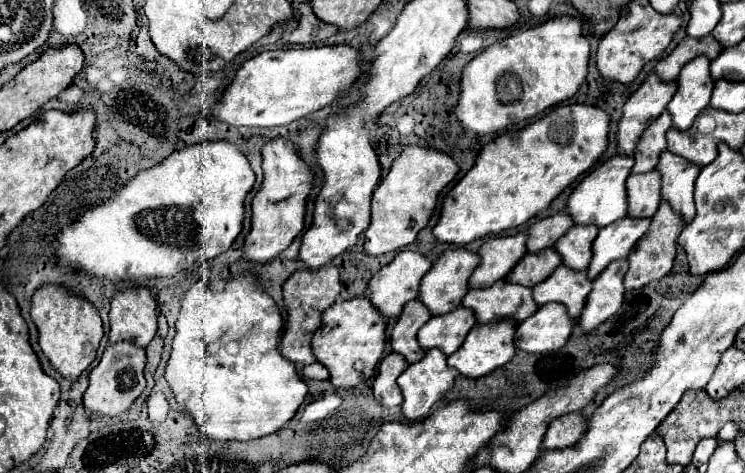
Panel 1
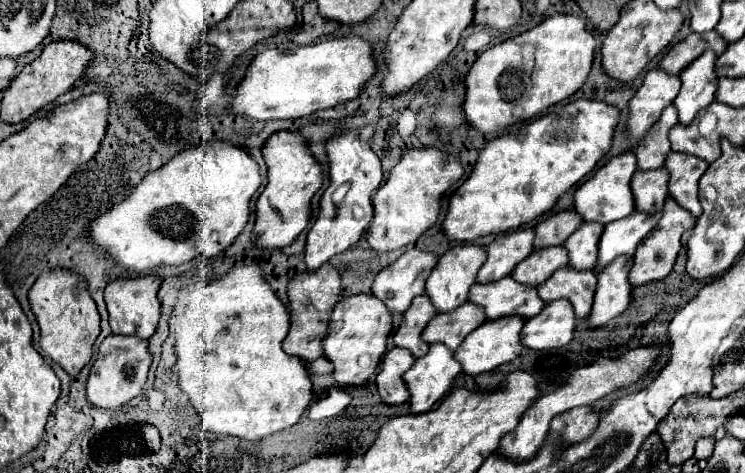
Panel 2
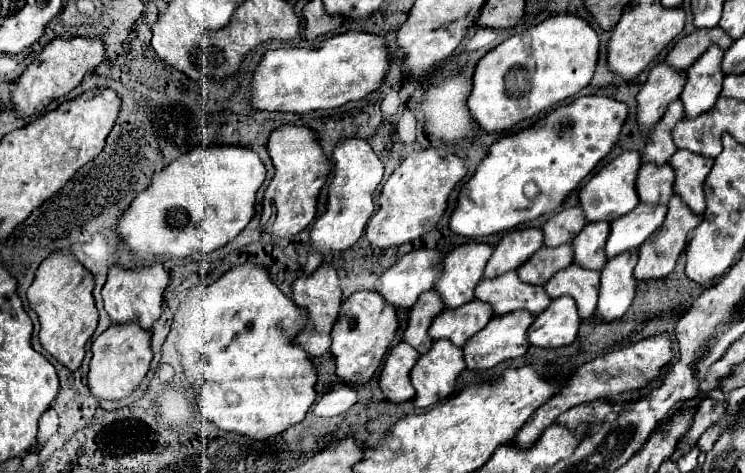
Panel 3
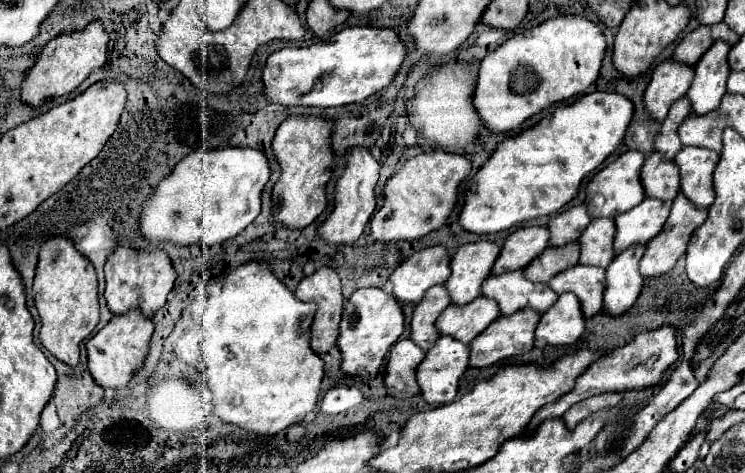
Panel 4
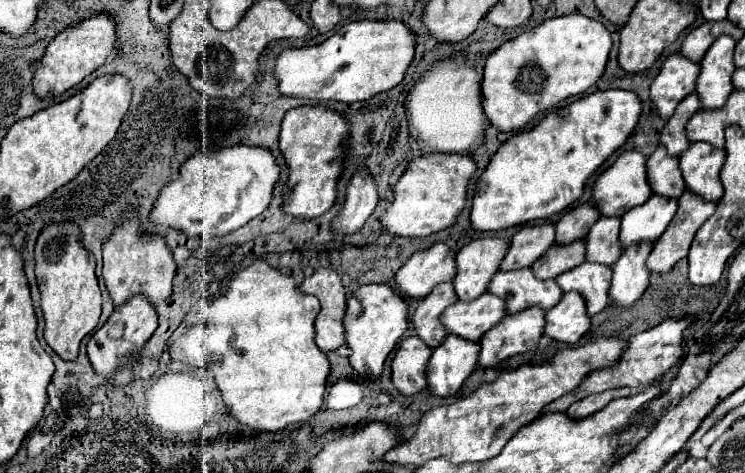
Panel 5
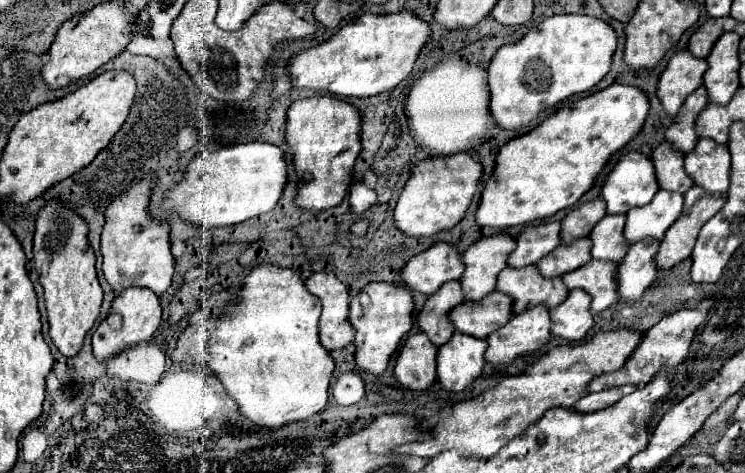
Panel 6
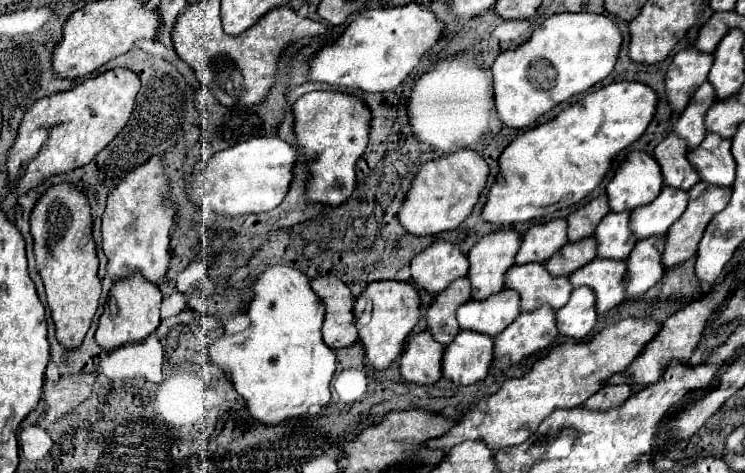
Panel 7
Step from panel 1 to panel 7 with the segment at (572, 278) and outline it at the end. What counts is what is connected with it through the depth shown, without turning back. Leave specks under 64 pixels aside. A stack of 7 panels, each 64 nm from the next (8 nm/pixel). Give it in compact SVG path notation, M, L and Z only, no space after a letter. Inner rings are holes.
M594 258L590 264L582 266L568 276L574 288L588 286L596 294L596 310L604 314L606 310L624 302L624 284L626 284L626 264L616 260Z

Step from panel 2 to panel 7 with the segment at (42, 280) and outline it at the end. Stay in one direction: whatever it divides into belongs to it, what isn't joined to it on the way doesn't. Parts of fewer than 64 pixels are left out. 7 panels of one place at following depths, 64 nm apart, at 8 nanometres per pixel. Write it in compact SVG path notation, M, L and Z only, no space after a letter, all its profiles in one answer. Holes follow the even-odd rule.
M68 184L52 186L34 206L30 230L34 238L36 266L44 282L50 314L56 326L56 340L66 350L74 350L82 344L102 294L98 280L98 256L92 240L92 216L86 196Z

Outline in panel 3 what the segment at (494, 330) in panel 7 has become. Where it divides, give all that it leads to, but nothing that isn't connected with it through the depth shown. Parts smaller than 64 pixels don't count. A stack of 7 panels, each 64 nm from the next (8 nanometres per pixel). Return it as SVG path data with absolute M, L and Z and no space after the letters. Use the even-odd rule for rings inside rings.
M472 300L460 308L444 310L438 314L428 330L432 340L450 340L456 346L462 346L472 334L482 330L492 318L492 308L480 300Z

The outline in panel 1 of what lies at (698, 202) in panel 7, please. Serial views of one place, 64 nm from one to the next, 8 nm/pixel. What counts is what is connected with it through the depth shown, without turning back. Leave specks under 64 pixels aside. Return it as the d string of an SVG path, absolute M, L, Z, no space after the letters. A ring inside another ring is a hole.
M662 200L658 212L654 214L654 218L650 222L648 232L636 242L634 250L628 256L630 268L628 268L626 276L624 276L624 288L626 290L642 288L642 286L646 286L646 284L650 284L654 280L664 278L670 272L674 256L676 256L676 238L680 236L680 230L682 230L680 216L670 208L670 204L666 204L666 200Z

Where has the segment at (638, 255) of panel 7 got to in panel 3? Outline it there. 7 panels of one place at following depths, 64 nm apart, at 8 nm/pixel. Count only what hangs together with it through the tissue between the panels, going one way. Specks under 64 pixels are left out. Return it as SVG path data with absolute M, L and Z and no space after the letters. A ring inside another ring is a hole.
M638 250L624 252L606 262L600 276L600 294L596 314L602 320L610 322L622 318L622 314L630 308L636 292L636 280L632 270L638 260Z

